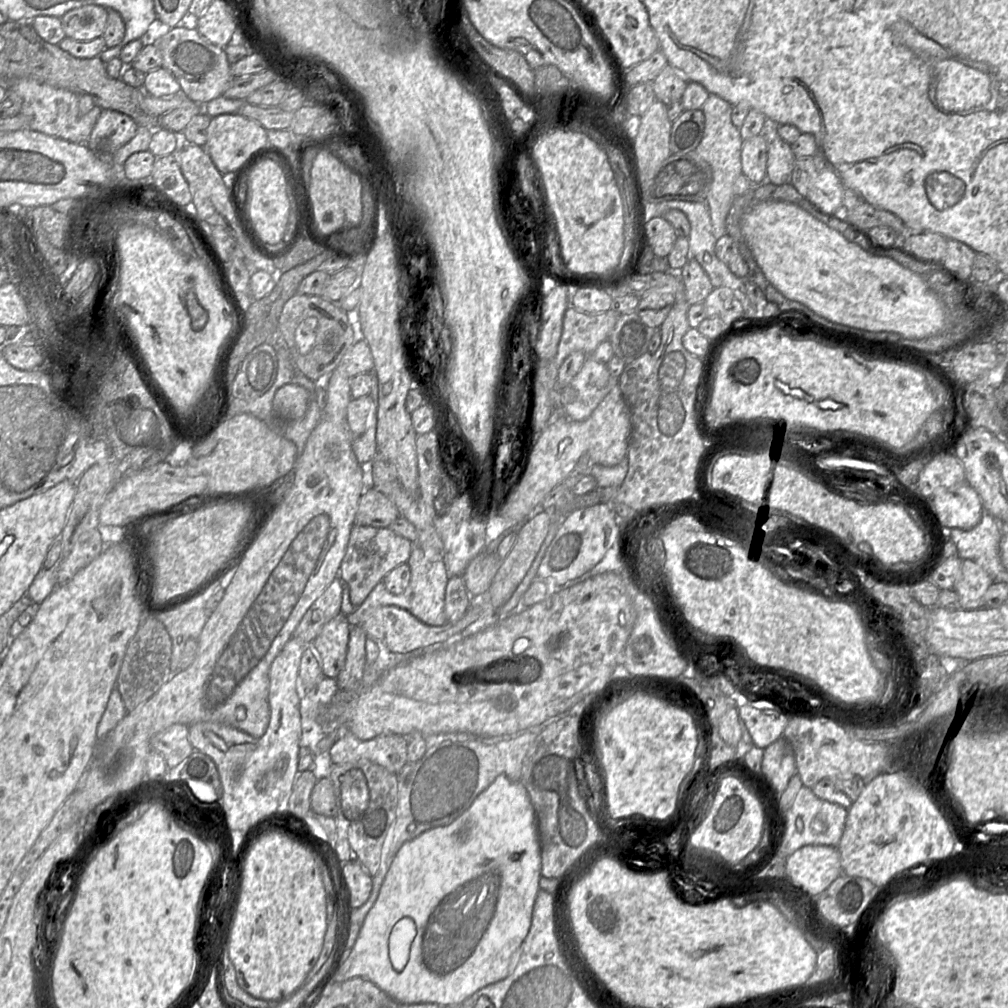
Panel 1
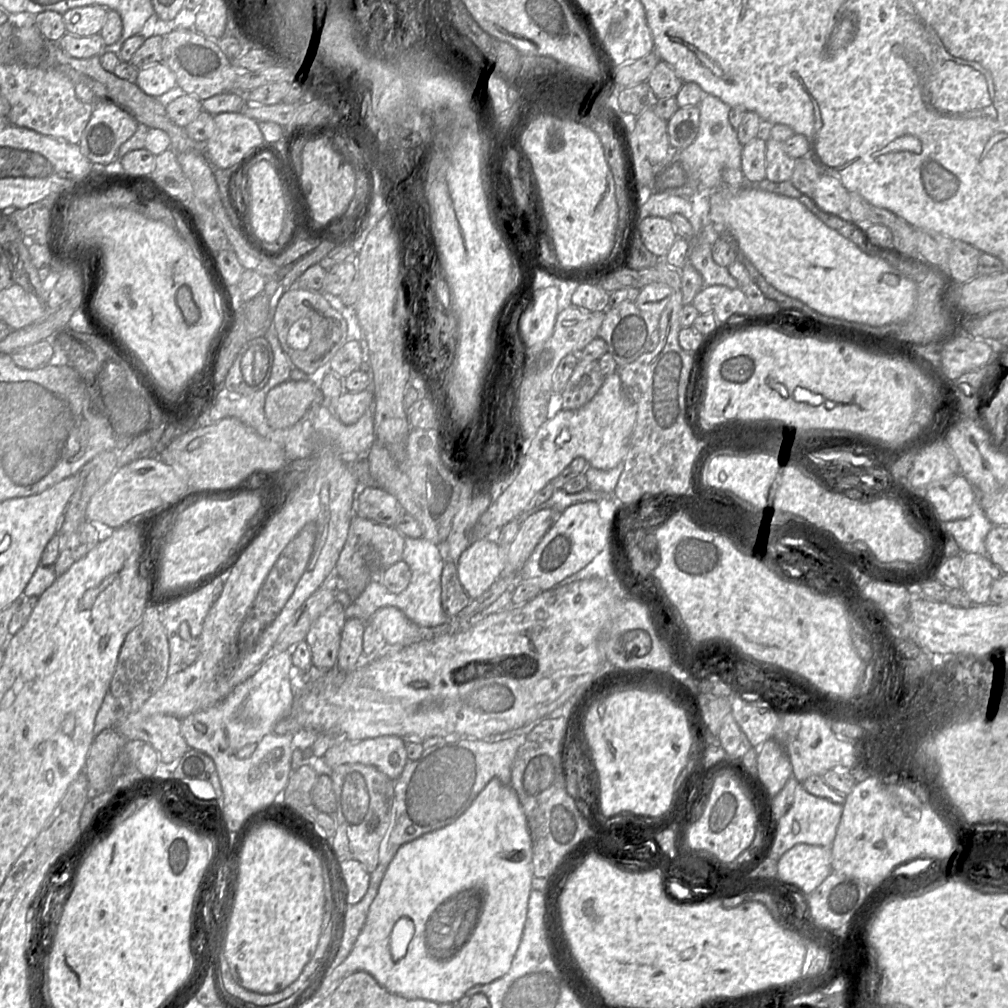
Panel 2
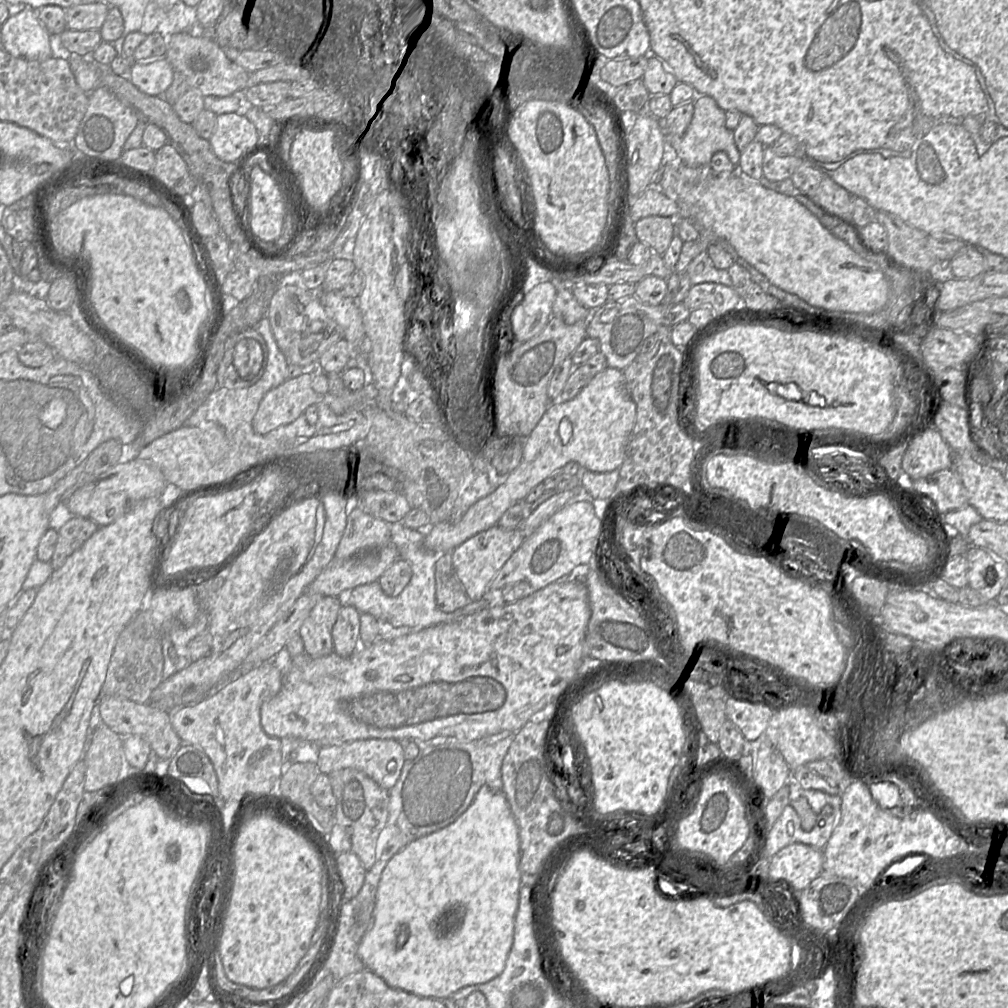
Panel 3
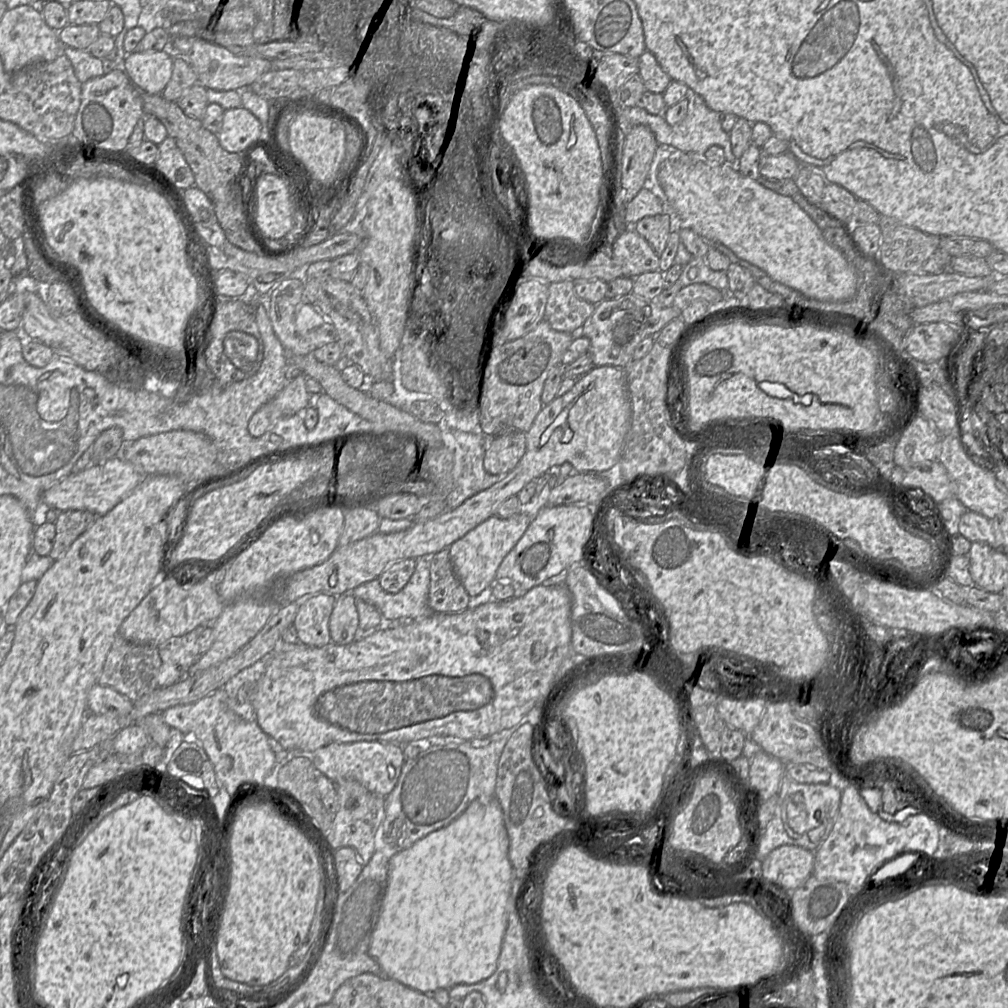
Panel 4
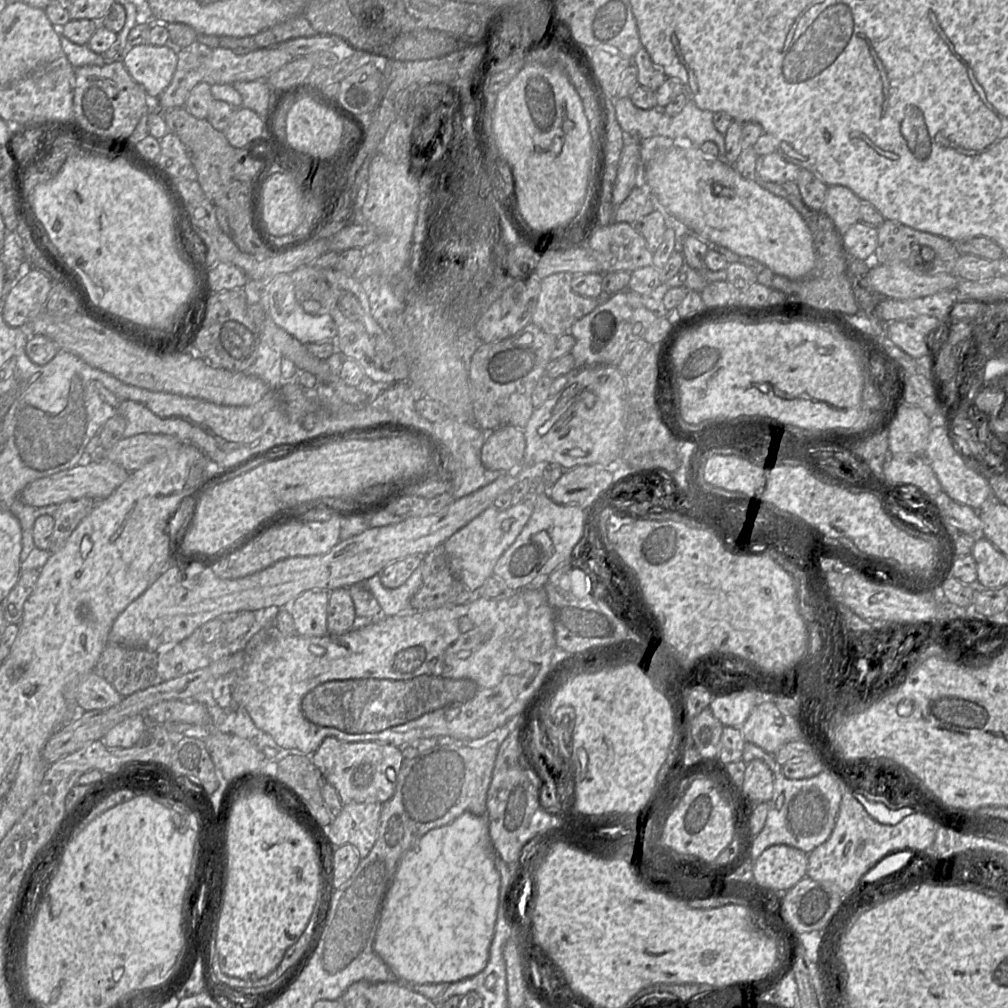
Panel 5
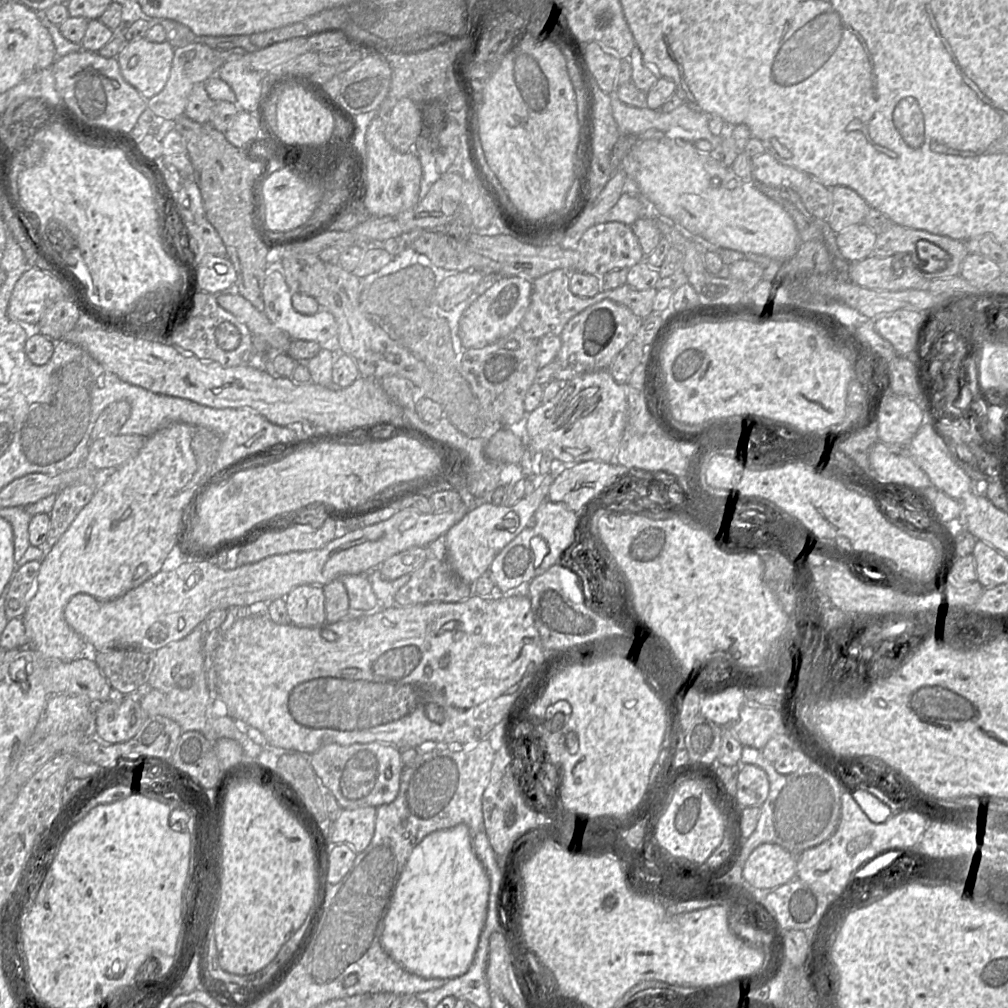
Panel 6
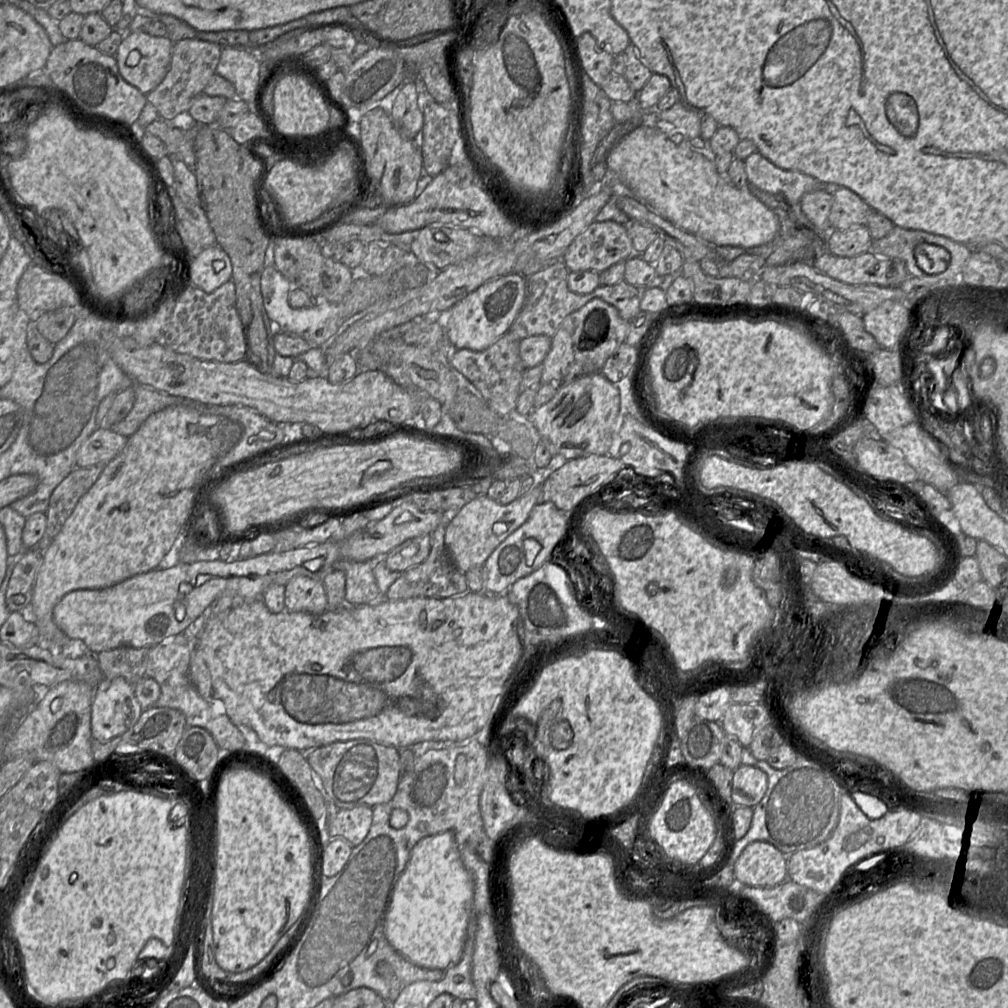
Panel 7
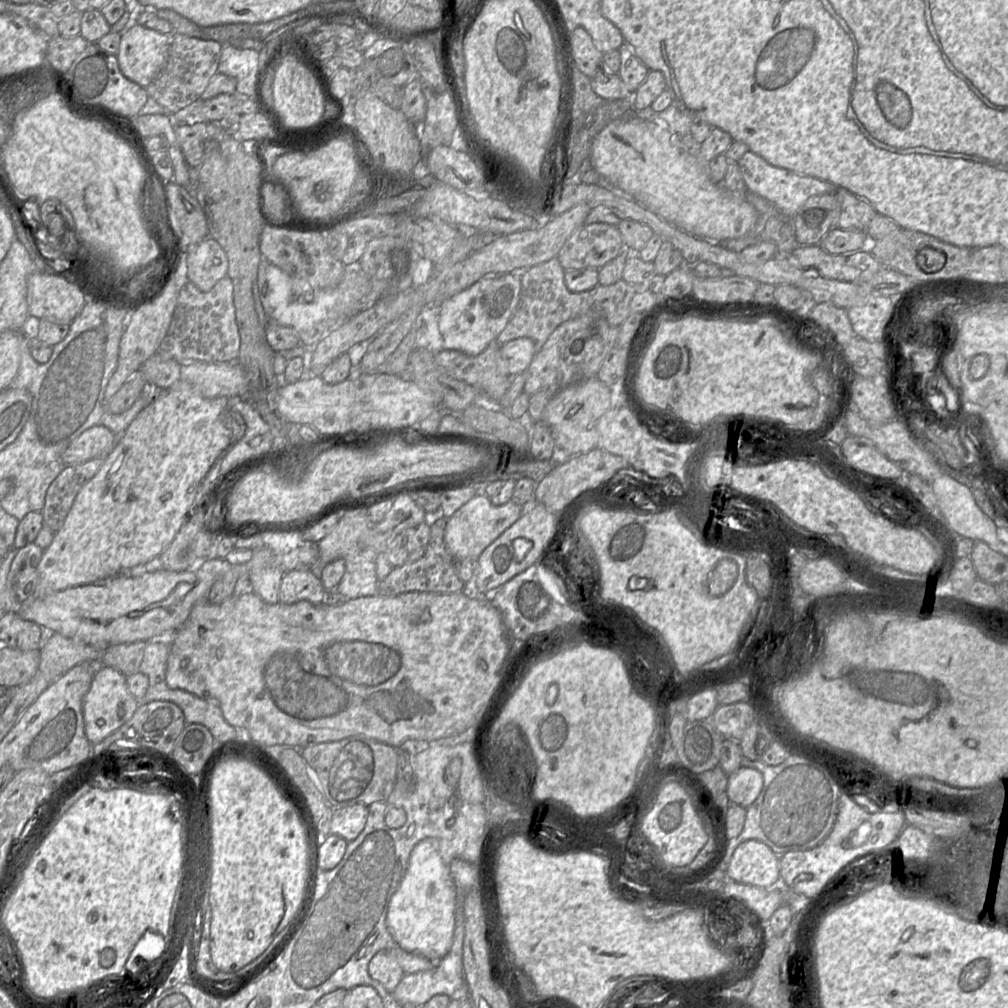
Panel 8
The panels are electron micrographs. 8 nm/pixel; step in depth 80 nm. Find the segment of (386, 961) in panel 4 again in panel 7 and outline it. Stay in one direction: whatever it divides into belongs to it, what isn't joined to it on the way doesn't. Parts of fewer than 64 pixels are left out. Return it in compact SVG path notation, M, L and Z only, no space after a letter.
M442 832L419 840L394 884L385 911L385 938L411 963L447 970L462 958L471 912L473 881L465 869L455 836Z

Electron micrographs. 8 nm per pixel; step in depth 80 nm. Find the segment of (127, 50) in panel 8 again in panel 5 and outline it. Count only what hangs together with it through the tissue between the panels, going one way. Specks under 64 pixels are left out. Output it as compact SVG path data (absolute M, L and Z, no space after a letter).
M140 44L127 51L123 64L131 78L156 101L172 81L178 57L170 45Z

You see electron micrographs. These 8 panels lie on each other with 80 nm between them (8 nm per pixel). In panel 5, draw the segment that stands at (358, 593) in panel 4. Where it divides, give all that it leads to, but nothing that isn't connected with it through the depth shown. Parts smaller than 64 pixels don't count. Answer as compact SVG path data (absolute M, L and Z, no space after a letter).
M421 566L401 586L389 589L383 586L379 574L362 583L376 598L383 616L403 615L407 611L423 611L412 609L410 600L422 585Z

